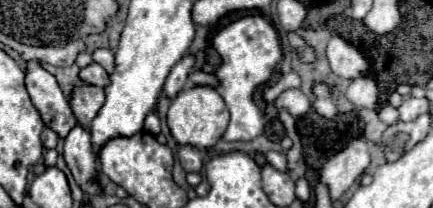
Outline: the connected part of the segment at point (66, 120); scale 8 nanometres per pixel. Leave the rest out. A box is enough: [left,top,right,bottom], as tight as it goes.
[26,61,76,139]

